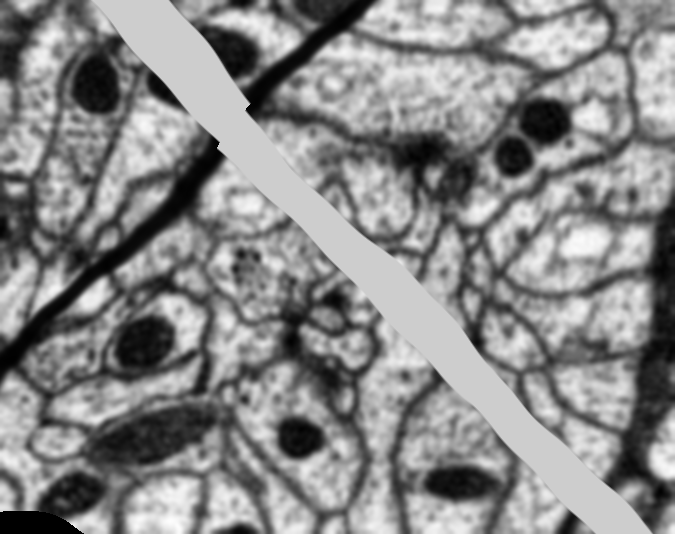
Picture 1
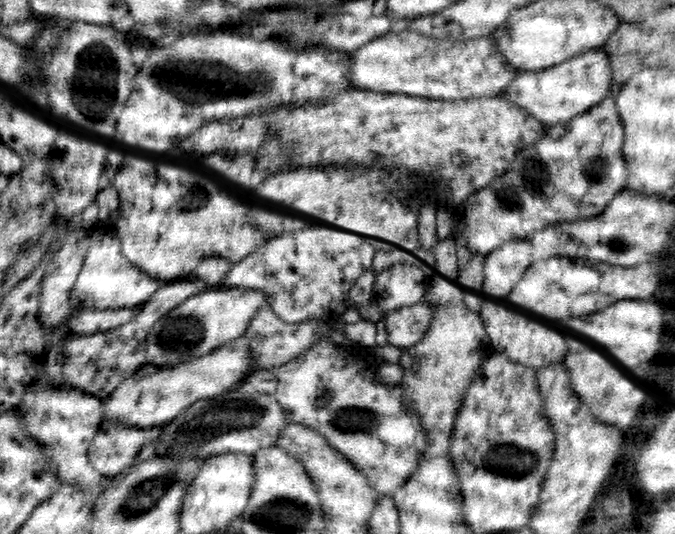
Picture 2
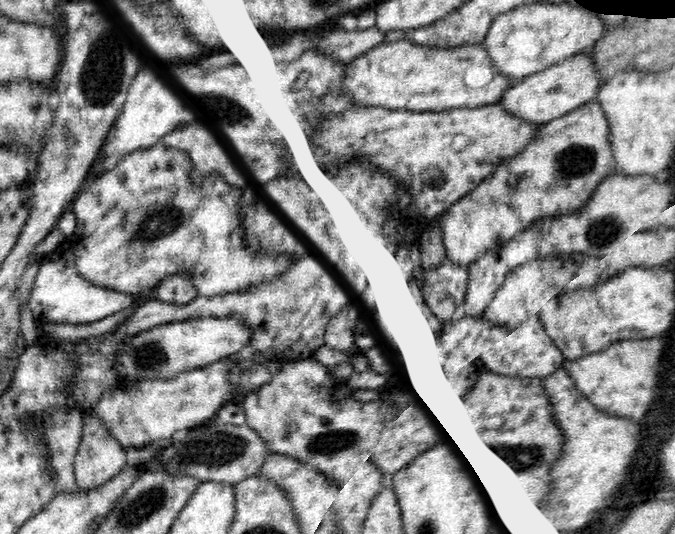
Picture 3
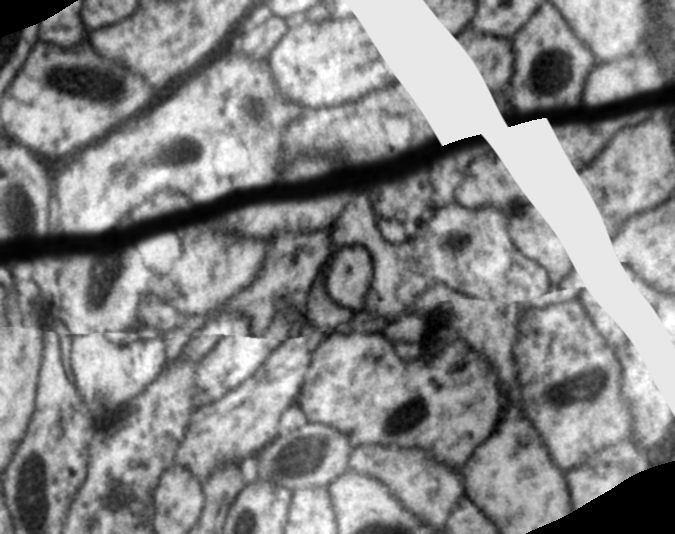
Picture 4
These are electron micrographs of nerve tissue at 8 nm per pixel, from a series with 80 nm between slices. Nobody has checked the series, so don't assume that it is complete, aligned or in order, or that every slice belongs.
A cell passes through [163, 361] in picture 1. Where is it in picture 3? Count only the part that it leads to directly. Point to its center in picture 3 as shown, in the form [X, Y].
[185, 345]

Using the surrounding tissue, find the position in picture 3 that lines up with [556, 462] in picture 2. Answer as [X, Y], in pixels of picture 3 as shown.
[556, 456]

